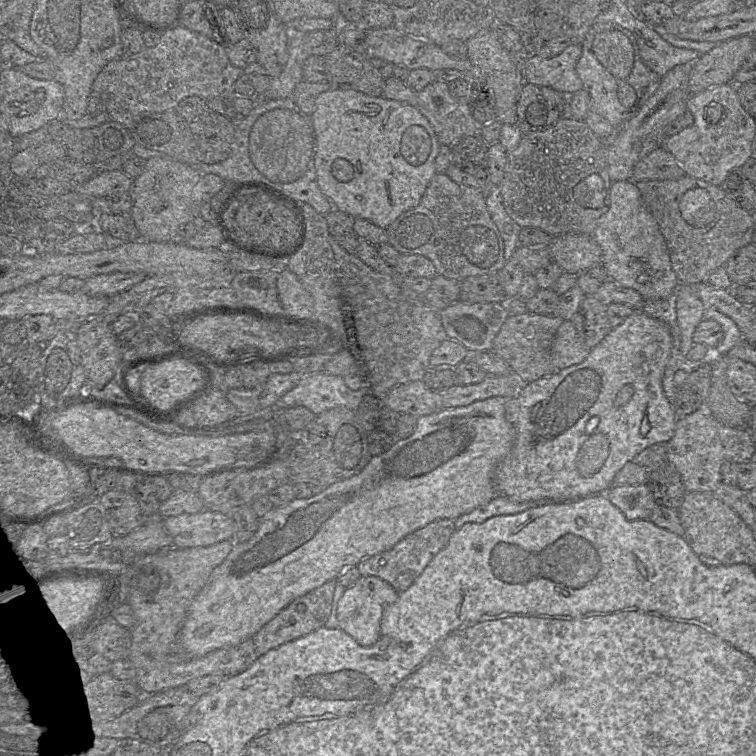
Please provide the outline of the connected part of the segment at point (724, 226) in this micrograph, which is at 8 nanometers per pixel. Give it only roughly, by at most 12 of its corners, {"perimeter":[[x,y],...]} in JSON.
{"perimeter":[[687,174],[636,185],[679,283],[752,243],[752,212]]}

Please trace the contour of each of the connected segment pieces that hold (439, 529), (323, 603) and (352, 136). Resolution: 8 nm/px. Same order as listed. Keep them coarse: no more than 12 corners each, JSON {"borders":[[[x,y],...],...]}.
{"borders":[[[452,519],[433,521],[363,559],[361,576],[403,592],[447,545]],[[336,580],[296,598],[252,637],[258,657],[323,627]],[[331,88],[311,119],[317,183],[386,229],[441,144],[416,106]]]}

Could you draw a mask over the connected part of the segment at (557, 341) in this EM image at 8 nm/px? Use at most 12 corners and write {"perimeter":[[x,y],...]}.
{"perimeter":[[572,321],[552,346],[556,371],[581,363],[589,348]]}

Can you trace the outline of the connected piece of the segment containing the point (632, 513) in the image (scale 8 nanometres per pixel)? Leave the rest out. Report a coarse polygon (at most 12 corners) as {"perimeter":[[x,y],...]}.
{"perimeter":[[647,483],[606,493],[629,520],[649,520],[657,503]]}

